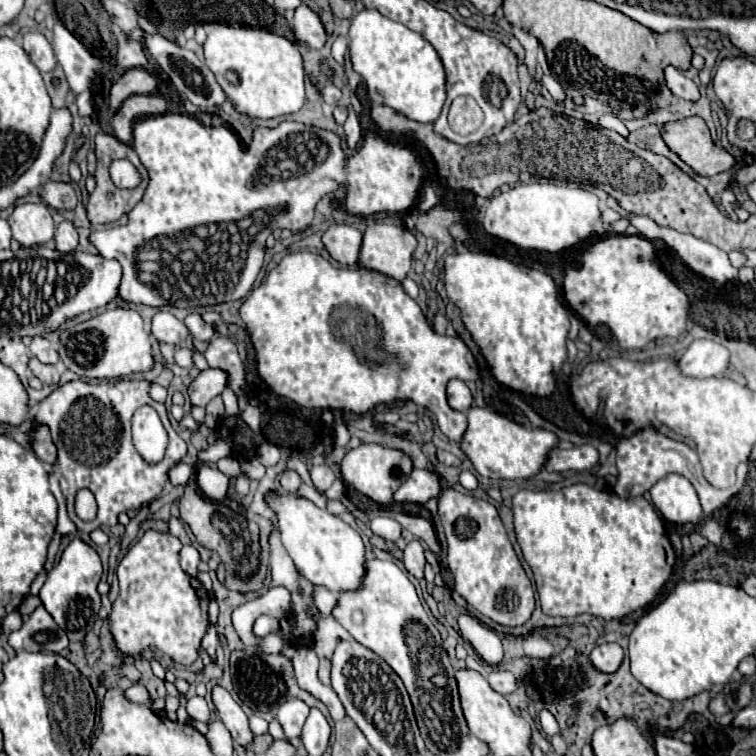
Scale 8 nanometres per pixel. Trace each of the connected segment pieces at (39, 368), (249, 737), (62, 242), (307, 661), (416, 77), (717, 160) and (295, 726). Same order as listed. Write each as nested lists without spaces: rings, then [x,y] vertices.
[[[31,359],[29,361],[29,369],[33,371],[33,375],[37,377],[37,379],[41,379],[45,385],[57,385],[59,383],[59,373],[57,373],[57,369],[53,367],[53,365],[45,365],[45,363],[41,363],[39,359]]]
[[[215,685],[211,689],[211,699],[217,711],[217,717],[223,721],[223,725],[229,729],[231,737],[247,747],[253,741],[253,733],[249,731],[249,723],[247,723],[247,715],[243,713],[243,709],[233,701],[233,697],[227,693],[227,689],[223,689],[221,685]]]
[[[63,221],[57,225],[57,231],[55,231],[55,243],[57,243],[57,249],[61,253],[69,253],[69,251],[75,251],[77,247],[77,229],[71,221]]]
[[[299,645],[299,647],[297,647],[297,653],[295,653],[295,657],[293,657],[293,667],[295,667],[295,675],[297,675],[299,685],[301,685],[305,691],[309,691],[313,697],[321,699],[321,701],[327,705],[327,709],[329,709],[333,721],[343,719],[343,717],[345,717],[345,709],[343,709],[343,705],[341,705],[337,693],[335,693],[331,687],[323,685],[323,683],[317,679],[319,657],[317,657],[317,653],[313,651],[313,647],[309,647],[309,645]]]
[[[363,9],[355,15],[349,41],[353,67],[365,79],[371,103],[389,105],[421,123],[433,123],[439,117],[445,103],[445,69],[431,43],[373,9]]]
[[[687,117],[667,123],[661,129],[661,137],[669,149],[675,151],[699,175],[711,177],[729,171],[737,163],[729,151],[711,139],[709,127],[701,117]]]
[[[291,699],[279,707],[277,721],[281,723],[287,739],[299,739],[301,737],[301,729],[305,725],[307,713],[309,713],[309,707],[301,699]]]

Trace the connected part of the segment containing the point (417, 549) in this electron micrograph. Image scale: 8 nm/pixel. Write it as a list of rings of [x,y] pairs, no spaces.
[[[411,541],[407,547],[405,547],[405,557],[403,557],[403,565],[405,569],[417,577],[417,579],[423,579],[423,567],[425,567],[425,555],[423,555],[423,547],[419,541]]]

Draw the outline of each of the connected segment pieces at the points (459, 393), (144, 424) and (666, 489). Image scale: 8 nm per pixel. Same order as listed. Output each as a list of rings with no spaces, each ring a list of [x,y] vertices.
[[[451,379],[449,385],[447,385],[447,401],[449,405],[455,409],[455,411],[467,411],[473,403],[473,397],[471,397],[471,391],[469,387],[459,381],[459,379]]]
[[[143,405],[133,415],[133,445],[147,463],[157,463],[165,455],[167,431],[149,405]]]
[[[671,473],[651,487],[651,501],[665,521],[697,523],[703,519],[703,507],[695,487],[683,475]]]

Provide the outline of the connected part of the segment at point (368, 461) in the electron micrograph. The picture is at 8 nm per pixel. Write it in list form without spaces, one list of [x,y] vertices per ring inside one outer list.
[[[361,443],[359,447],[349,449],[349,453],[345,453],[341,461],[341,469],[347,485],[353,485],[357,491],[361,491],[363,495],[371,497],[381,505],[389,505],[393,501],[395,489],[399,489],[399,485],[403,485],[403,481],[407,481],[407,477],[411,475],[413,463],[411,457],[407,457],[399,449],[383,447],[377,443]]]

